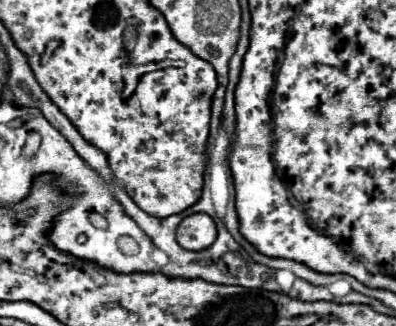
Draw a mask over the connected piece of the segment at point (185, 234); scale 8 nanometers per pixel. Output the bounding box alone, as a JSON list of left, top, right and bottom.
[176,214,216,250]

